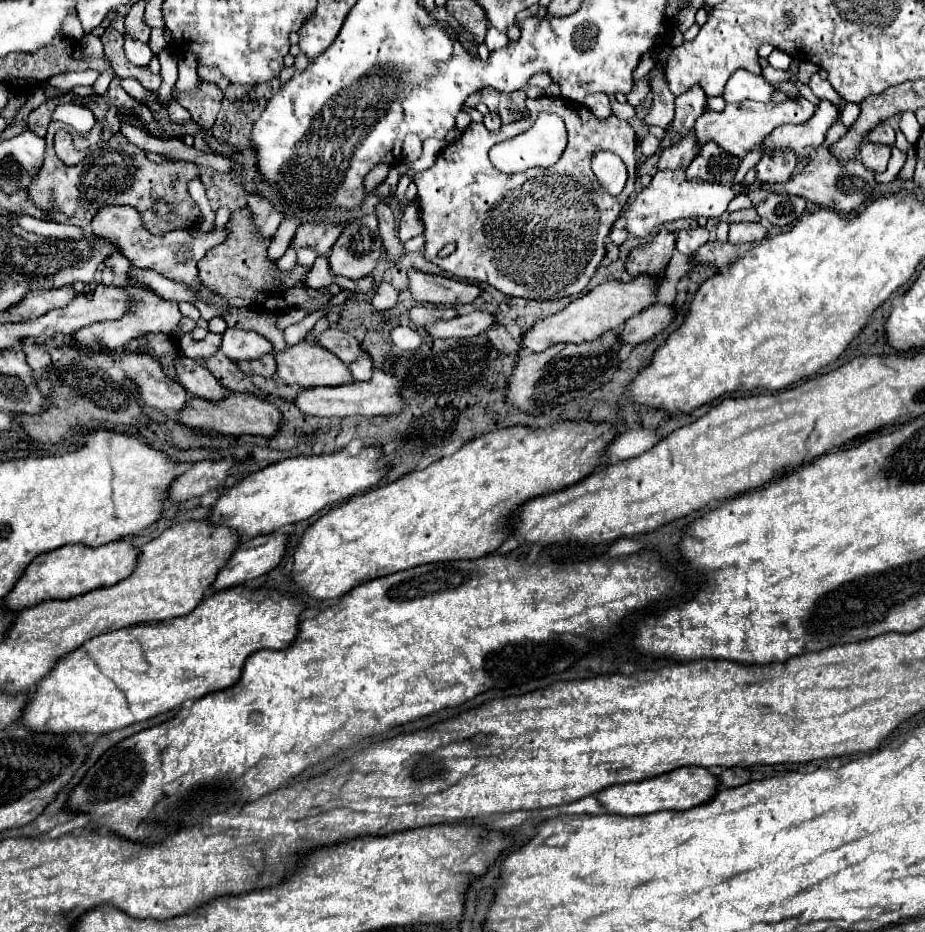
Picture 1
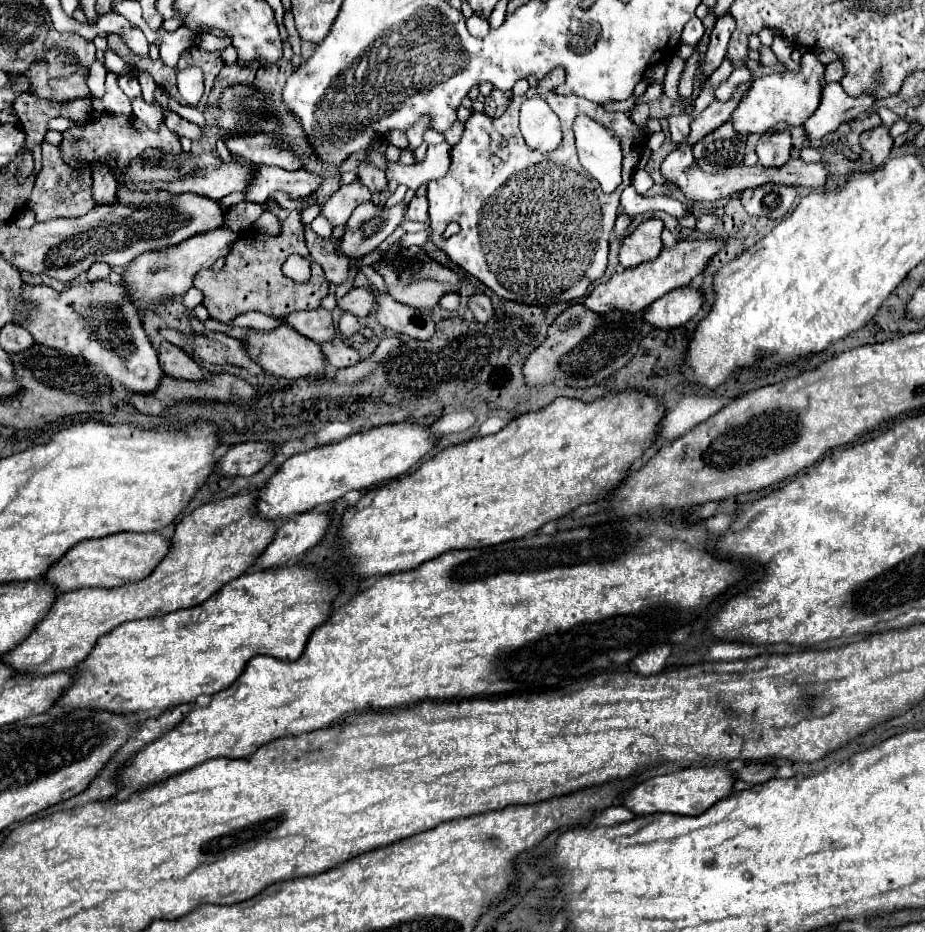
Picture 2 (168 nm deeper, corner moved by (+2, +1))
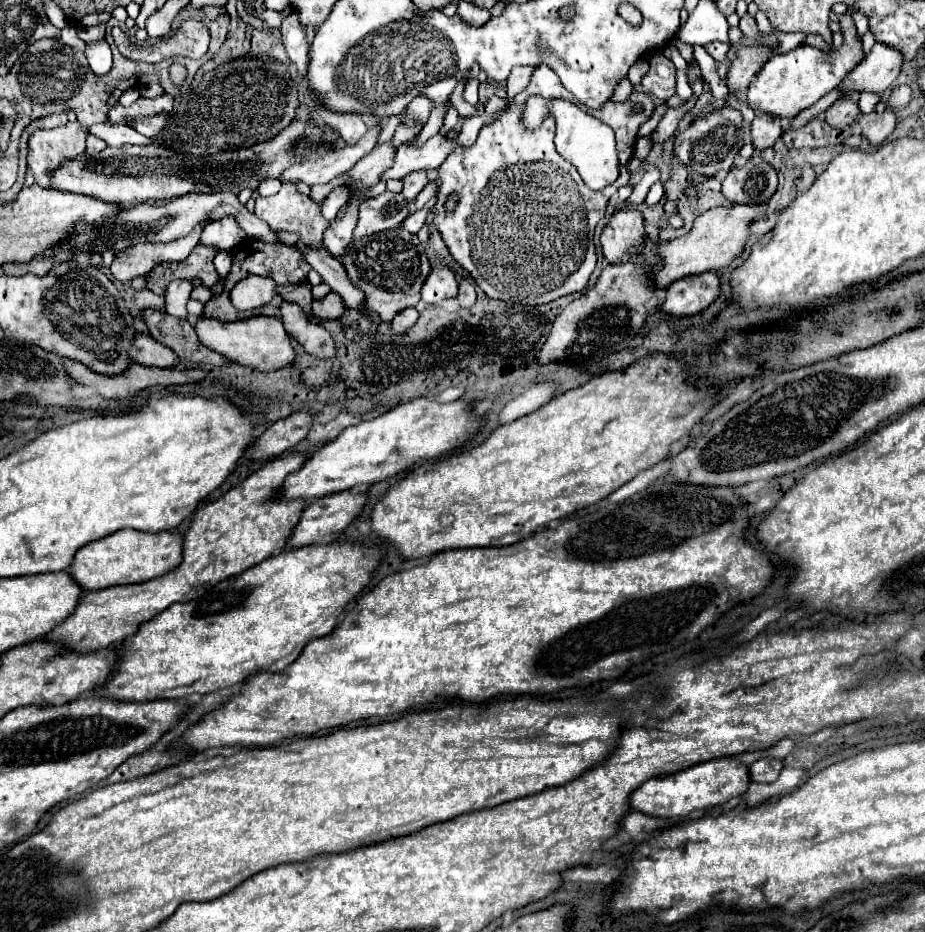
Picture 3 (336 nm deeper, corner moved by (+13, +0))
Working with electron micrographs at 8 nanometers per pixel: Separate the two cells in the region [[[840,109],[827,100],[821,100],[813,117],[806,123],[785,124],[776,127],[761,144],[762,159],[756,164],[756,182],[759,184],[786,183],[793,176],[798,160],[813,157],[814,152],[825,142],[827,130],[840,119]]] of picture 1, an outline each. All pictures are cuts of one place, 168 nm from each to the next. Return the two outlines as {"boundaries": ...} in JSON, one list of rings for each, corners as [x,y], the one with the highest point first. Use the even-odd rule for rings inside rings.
{"boundaries":[[[[821,100],[813,117],[806,123],[785,124],[776,127],[761,144],[761,156],[781,150],[790,150],[797,160],[813,157],[825,142],[827,130],[840,119],[840,109],[827,100]]],[[[781,150],[762,156],[756,164],[756,182],[759,184],[786,183],[793,176],[798,160],[790,150]]]]}

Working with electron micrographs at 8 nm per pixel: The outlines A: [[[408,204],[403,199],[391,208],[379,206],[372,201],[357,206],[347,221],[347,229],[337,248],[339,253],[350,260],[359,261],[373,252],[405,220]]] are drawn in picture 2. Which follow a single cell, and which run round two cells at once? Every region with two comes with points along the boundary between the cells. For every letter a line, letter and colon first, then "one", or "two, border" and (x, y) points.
A: one

